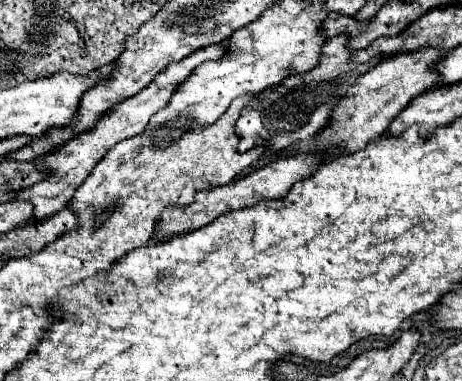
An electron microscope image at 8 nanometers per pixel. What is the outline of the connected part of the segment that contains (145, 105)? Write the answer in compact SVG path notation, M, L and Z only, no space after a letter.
M220 42L220 44L210 44L206 48L196 50L194 54L186 56L184 60L170 64L166 70L162 70L162 74L158 74L150 86L146 86L144 90L140 90L136 96L126 98L124 102L120 102L118 106L110 108L106 114L102 114L102 118L96 122L96 126L88 132L78 134L76 138L68 140L58 152L46 154L42 156L38 162L42 162L42 166L50 166L50 170L54 170L54 174L30 188L24 188L18 192L18 198L26 198L30 202L34 202L34 210L38 210L38 220L44 220L52 214L56 214L58 210L62 210L74 196L74 192L80 188L80 184L90 176L90 170L94 170L94 166L102 160L102 156L116 146L118 142L136 136L140 132L144 132L144 128L148 126L150 118L160 112L162 108L166 108L166 104L170 102L170 96L174 94L174 90L194 72L196 66L204 64L204 62L218 62L224 56L228 56L228 42Z

